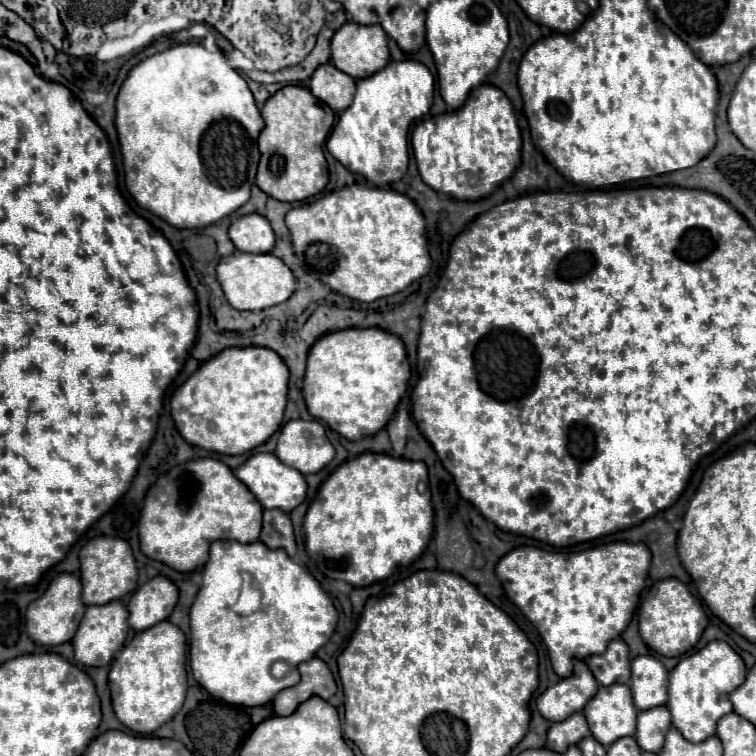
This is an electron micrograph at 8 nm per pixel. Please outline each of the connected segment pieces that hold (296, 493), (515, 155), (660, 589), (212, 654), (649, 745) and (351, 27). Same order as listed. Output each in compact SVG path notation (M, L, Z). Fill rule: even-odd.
M257 453L249 457L237 471L237 479L257 497L257 501L263 505L263 509L281 509L283 513L291 513L297 505L305 501L307 495L307 483L297 469L289 469L287 465L281 465L277 455L273 453Z
M493 85L473 89L461 109L421 121L411 133L411 145L421 179L431 189L459 201L487 197L521 165L521 133L513 105Z
M679 579L657 581L639 607L639 635L649 649L663 657L681 657L691 651L697 645L705 627L707 615L701 601L693 597Z
M213 541L211 557L203 569L203 585L191 605L189 617L193 677L211 697L243 707L265 705L281 689L297 685L297 665L309 661L329 641L337 625L337 609L313 575L293 563L285 551L273 551L261 541L249 545ZM241 571L251 573L263 591L261 611L247 617L231 609L243 585ZM275 661L285 661L291 667L281 679L271 675Z
M653 707L647 711L639 711L635 741L641 745L643 751L659 753L669 727L671 727L671 713L667 711L667 707Z
M345 23L331 39L331 61L353 79L369 77L389 63L387 33L381 25Z

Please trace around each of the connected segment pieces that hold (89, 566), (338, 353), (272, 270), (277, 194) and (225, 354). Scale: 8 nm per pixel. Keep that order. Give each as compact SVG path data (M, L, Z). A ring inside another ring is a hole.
M95 537L79 553L81 561L81 583L83 583L83 601L85 605L105 605L105 601L115 601L133 593L137 587L137 567L131 553L131 547L125 539L119 537Z
M343 329L323 335L308 354L303 397L309 413L349 441L379 433L393 417L411 377L407 351L397 335L381 329Z
M235 251L233 255L223 257L219 261L217 279L223 287L227 301L239 311L261 311L261 309L279 305L279 303L287 301L295 293L295 287L297 287L297 281L293 277L291 269L279 257L275 257L271 253L253 255L253 253Z
M287 85L281 91L277 91L271 99L267 99L261 113L265 119L265 129L259 135L261 159L259 159L257 181L255 181L257 187L277 201L303 201L321 193L329 181L329 169L327 169L323 145L333 129L335 113L325 111L321 101L317 101L307 87L295 87L295 85Z
M231 347L205 361L173 395L171 417L185 441L221 455L243 455L265 443L281 425L289 369L267 347Z

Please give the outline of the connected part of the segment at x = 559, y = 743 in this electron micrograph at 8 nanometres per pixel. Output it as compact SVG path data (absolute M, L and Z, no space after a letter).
M573 713L565 721L553 723L553 727L549 729L549 735L547 735L547 747L557 753L563 753L565 749L569 749L569 745L577 745L581 739L585 739L589 735L591 733L589 733L583 713Z

